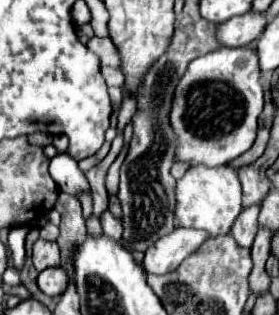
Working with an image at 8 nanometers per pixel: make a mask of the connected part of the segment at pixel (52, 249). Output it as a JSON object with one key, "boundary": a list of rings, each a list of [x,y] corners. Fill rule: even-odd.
{"boundary":[[[38,239],[34,243],[32,261],[34,261],[34,267],[38,271],[44,271],[48,267],[58,267],[60,265],[60,249],[58,249],[58,245],[52,243],[52,241]]]}

